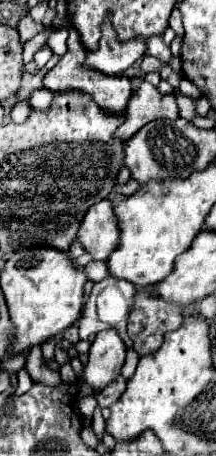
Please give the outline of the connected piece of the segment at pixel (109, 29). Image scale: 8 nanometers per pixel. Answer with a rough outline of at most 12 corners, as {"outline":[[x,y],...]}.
{"outline":[[109,19],[87,65],[105,75],[123,73],[147,51],[145,39],[121,43]]}

